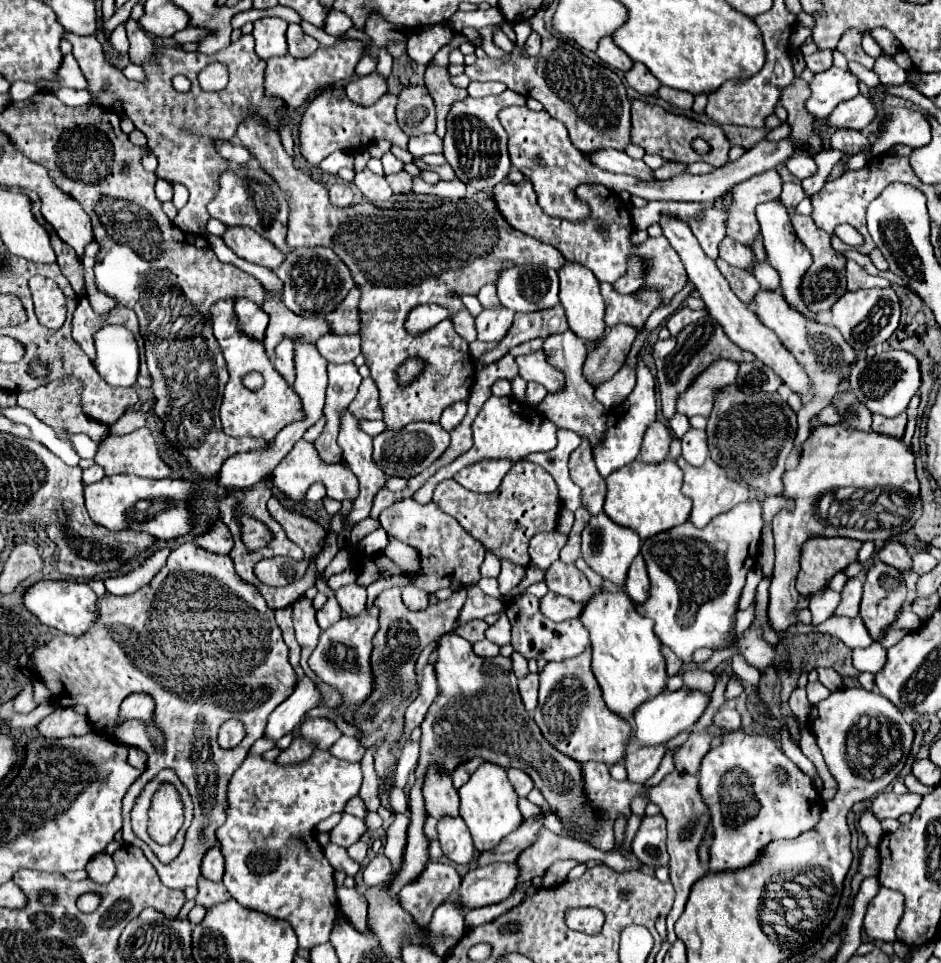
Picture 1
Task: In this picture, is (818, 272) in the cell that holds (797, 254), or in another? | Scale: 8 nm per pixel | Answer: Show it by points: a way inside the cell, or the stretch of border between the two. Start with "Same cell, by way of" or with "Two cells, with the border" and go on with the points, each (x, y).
Two cells, with the border (789, 216), (798, 240), (804, 243), (804, 246), (812, 255), (812, 265), (803, 275), (799, 289), (799, 293), (812, 311)

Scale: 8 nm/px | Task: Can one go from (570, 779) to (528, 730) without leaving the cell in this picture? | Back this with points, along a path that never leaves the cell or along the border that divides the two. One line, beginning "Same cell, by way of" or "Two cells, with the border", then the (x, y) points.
Same cell, by way of (561, 788), (548, 773)

